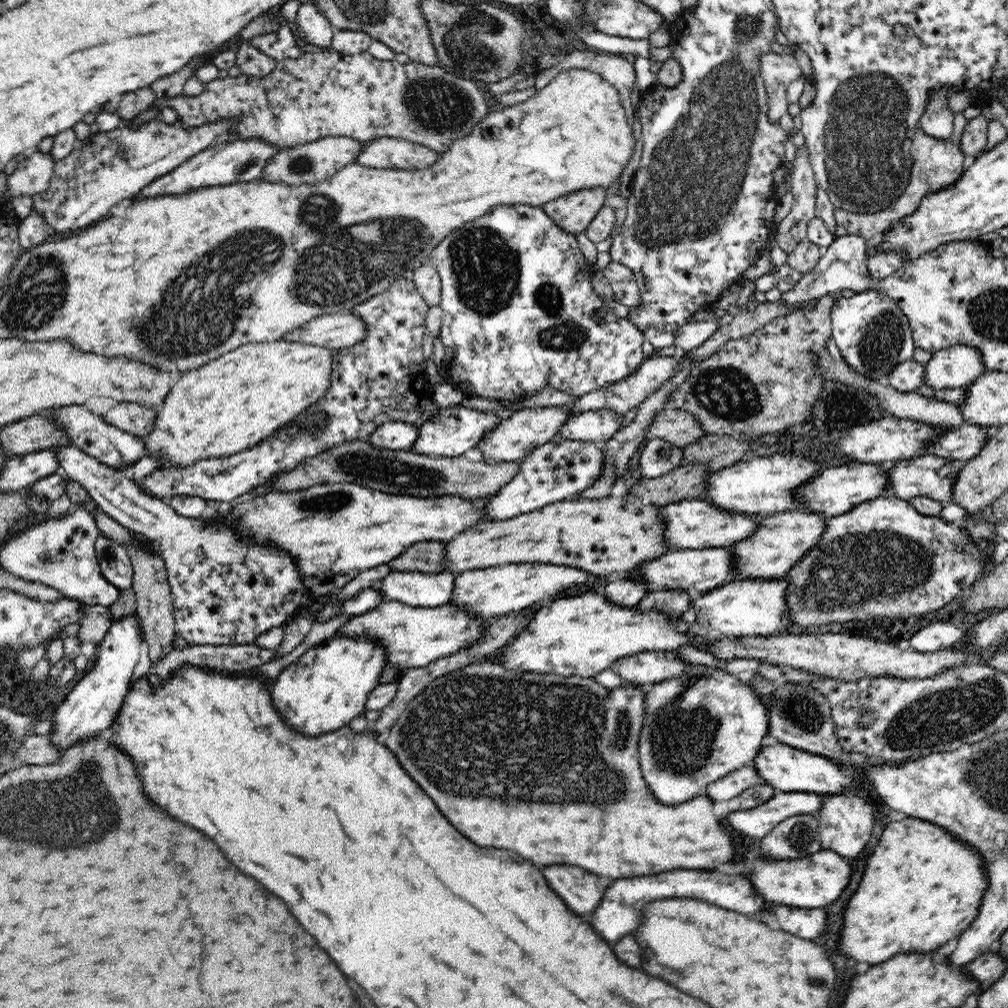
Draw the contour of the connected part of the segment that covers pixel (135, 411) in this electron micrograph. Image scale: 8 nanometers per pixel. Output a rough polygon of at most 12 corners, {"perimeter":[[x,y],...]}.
{"perimeter":[[132,402],[103,415],[106,422],[136,436],[146,436],[154,412]]}

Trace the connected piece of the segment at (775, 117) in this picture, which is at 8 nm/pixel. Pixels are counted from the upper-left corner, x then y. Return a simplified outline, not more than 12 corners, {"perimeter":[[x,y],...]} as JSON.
{"perimeter":[[768,53],[760,71],[768,119],[787,114],[787,86],[804,76],[793,54]]}

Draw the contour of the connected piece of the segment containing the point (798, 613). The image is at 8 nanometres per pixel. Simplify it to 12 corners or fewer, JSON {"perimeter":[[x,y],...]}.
{"perimeter":[[882,496],[826,519],[786,621],[919,617],[982,574],[966,531]]}

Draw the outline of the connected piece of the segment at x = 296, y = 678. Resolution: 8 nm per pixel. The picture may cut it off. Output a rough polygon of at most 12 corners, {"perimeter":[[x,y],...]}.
{"perimeter":[[333,636],[282,669],[270,701],[294,732],[365,711],[386,653]]}

